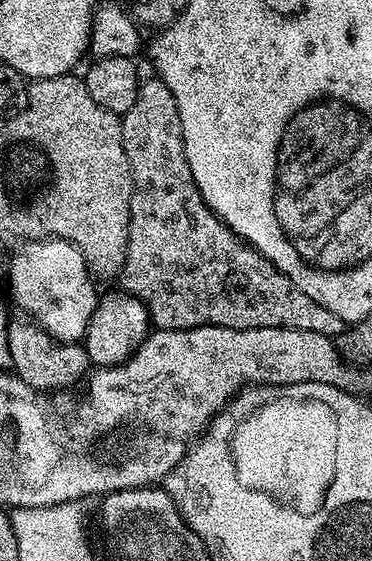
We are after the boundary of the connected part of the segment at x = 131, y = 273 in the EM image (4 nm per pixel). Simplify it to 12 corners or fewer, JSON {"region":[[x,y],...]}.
{"region":[[174,93],[122,116],[121,288],[159,329],[338,337],[206,205]]}

